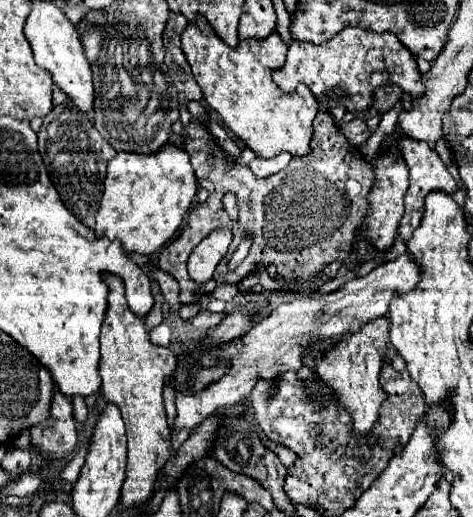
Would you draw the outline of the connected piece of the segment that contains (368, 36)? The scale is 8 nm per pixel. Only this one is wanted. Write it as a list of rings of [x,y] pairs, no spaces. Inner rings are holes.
[[[346,27],[322,45],[292,41],[288,47],[286,65],[282,69],[276,69],[272,73],[272,79],[286,93],[294,91],[298,83],[306,83],[322,107],[344,107],[352,113],[368,109],[372,105],[372,93],[380,85],[400,85],[412,97],[422,97],[424,93],[416,57],[402,45],[402,41],[398,41],[394,33],[380,35],[360,27]]]

